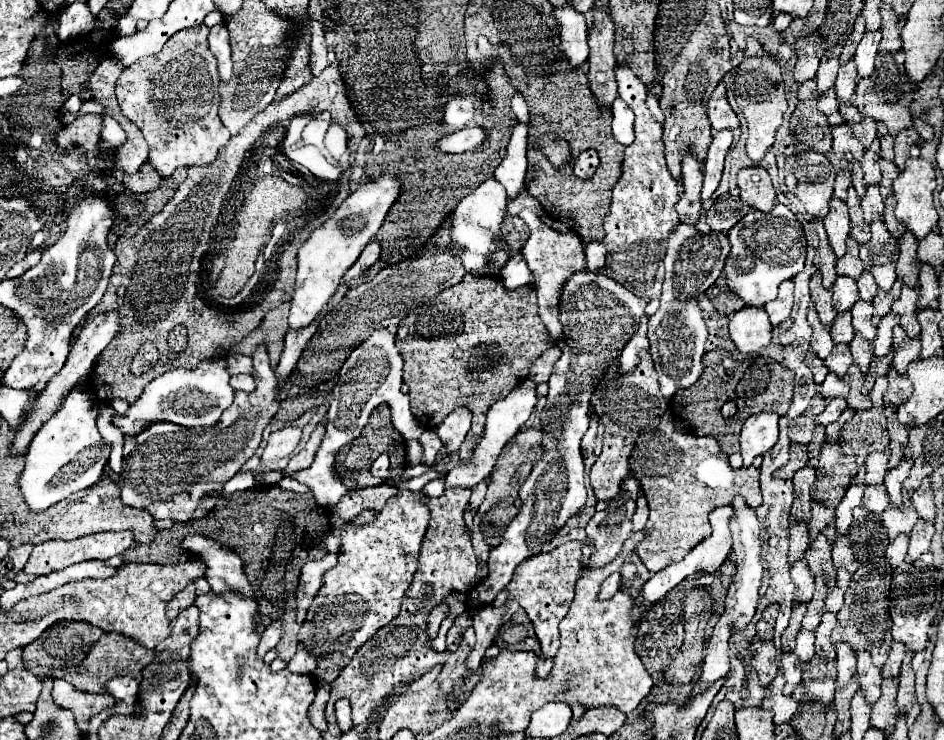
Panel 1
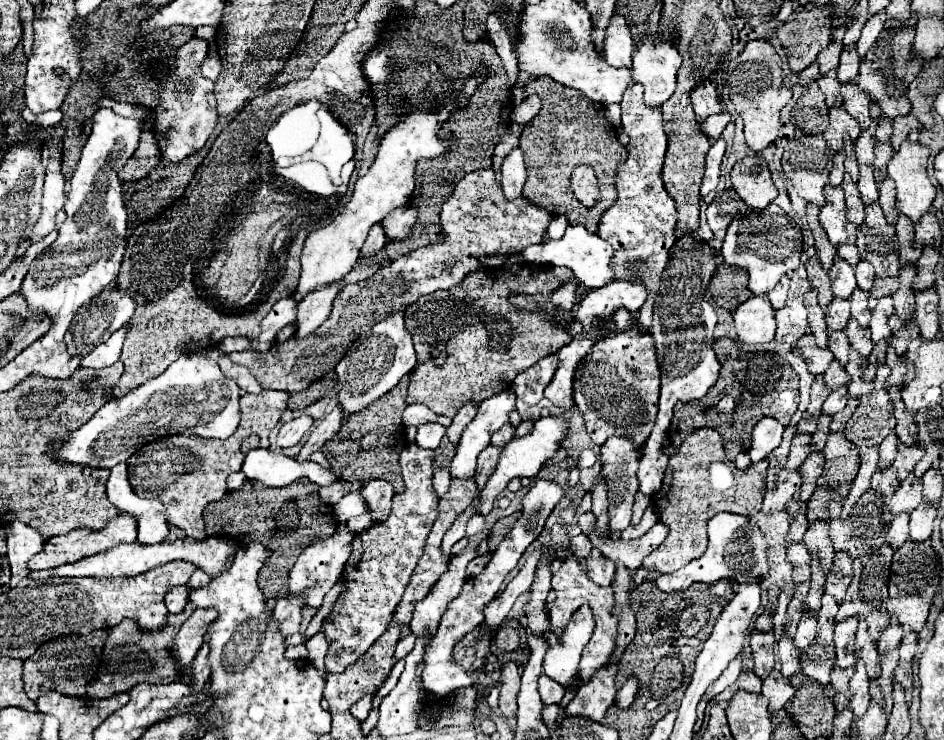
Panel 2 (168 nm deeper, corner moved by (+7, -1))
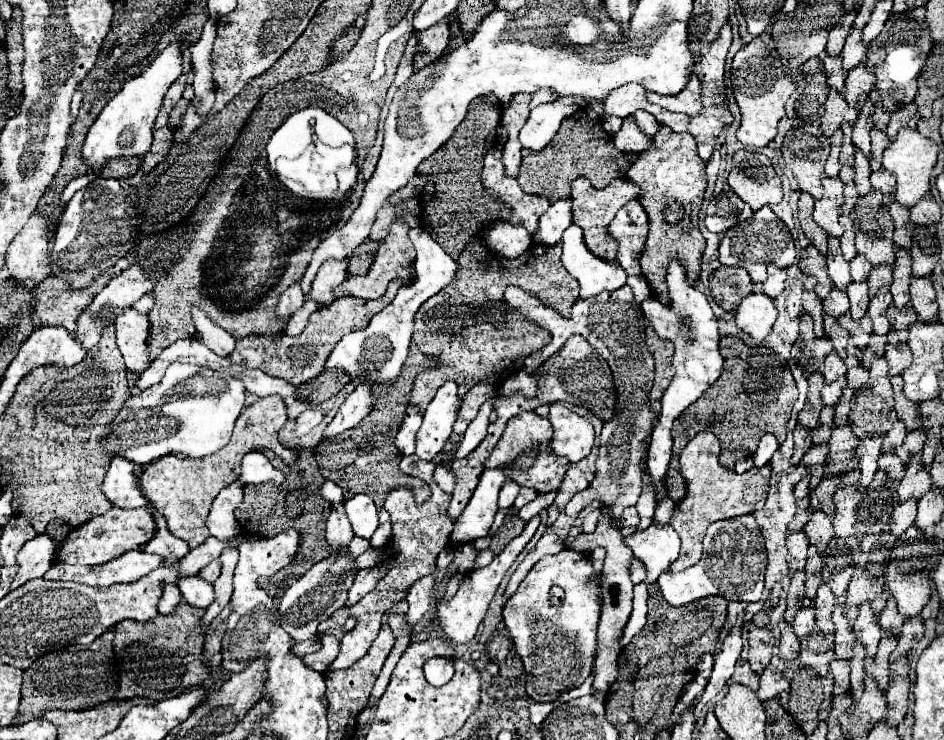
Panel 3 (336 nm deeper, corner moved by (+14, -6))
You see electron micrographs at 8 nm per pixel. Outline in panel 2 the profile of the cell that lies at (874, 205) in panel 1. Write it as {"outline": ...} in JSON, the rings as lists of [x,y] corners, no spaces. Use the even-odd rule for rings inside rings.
{"outline":[[[860,165],[860,179],[858,179],[858,191],[862,195],[862,201],[864,205],[868,203],[874,203],[878,199],[878,185],[874,181],[874,175],[872,175],[872,167],[868,165]]]}

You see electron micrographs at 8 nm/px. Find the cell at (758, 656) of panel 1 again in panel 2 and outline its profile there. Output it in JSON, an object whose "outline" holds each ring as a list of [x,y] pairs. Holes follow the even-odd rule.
{"outline":[[[752,633],[750,635],[752,659],[754,659],[754,673],[758,677],[766,677],[774,669],[774,633]]]}

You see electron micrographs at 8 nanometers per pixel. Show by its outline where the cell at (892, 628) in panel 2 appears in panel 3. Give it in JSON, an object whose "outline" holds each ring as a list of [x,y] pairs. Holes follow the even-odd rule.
{"outline":[[[893,598],[887,600],[887,606],[883,608],[881,616],[879,616],[879,626],[883,632],[889,632],[889,634],[899,634],[901,632],[901,626],[903,626],[903,616],[897,612],[897,606],[893,604]]]}

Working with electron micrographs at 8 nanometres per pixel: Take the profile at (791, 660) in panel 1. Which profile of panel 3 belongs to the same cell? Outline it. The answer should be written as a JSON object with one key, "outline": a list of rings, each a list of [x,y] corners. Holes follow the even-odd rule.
{"outline":[[[781,620],[779,622],[779,632],[781,632],[781,638],[779,638],[779,658],[783,662],[795,662],[797,656],[799,656],[799,640],[797,640],[791,624]]]}

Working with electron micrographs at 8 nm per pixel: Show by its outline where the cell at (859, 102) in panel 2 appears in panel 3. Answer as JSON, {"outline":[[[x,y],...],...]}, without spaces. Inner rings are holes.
{"outline":[[[857,66],[853,70],[849,70],[849,76],[845,80],[845,100],[851,108],[861,110],[861,106],[865,104],[871,88],[873,88],[873,74],[867,72],[865,66]]]}

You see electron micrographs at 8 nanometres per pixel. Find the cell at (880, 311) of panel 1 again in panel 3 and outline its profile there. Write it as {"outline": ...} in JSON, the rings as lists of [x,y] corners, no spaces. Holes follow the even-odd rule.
{"outline":[[[881,264],[881,266],[875,266],[867,278],[867,284],[869,284],[869,296],[873,298],[873,294],[881,288],[881,286],[889,286],[893,282],[893,276],[891,276],[891,266],[887,264]]]}

